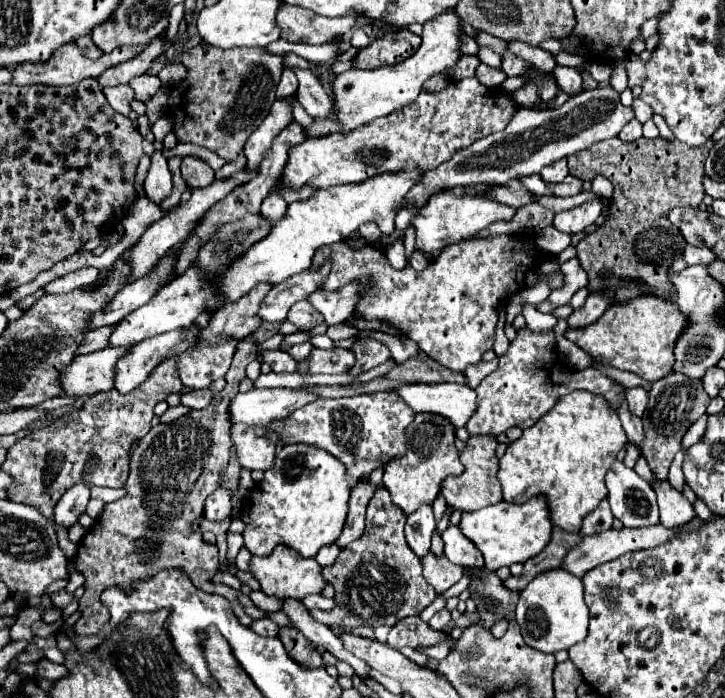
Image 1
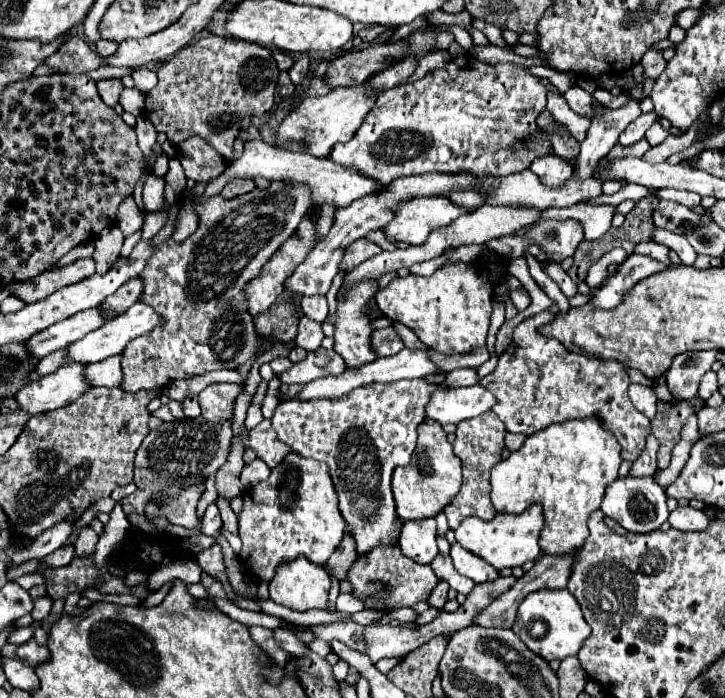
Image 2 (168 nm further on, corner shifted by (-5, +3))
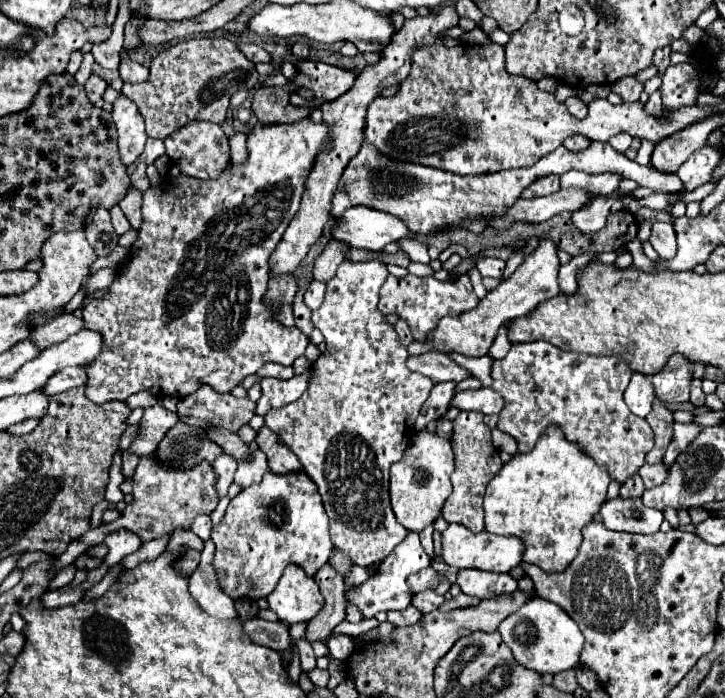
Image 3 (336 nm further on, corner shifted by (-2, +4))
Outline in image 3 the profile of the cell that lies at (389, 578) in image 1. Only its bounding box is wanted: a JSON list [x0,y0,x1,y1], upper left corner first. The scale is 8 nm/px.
[409,568,439,594]

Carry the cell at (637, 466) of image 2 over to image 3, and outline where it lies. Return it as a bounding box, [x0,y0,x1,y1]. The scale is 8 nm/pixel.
[619,474,645,498]

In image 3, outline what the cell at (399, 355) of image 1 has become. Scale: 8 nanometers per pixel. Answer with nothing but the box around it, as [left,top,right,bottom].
[409,238,559,358]

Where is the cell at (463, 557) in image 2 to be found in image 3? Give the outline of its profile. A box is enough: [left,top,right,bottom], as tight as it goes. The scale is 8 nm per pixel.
[457,570,517,600]

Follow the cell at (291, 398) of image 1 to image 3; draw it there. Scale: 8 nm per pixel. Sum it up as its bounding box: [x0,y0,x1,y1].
[407,352,471,384]

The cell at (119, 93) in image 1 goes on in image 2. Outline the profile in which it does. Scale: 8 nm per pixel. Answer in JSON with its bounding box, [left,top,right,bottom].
[96,79,122,107]

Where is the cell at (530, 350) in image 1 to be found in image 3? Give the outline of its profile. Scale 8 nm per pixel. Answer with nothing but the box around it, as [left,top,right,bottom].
[491,340,655,484]

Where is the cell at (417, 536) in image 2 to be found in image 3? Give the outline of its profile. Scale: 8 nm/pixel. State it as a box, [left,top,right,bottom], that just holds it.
[345,532,431,618]

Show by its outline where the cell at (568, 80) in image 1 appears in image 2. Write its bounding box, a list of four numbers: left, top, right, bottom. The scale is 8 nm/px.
[564,85,594,119]

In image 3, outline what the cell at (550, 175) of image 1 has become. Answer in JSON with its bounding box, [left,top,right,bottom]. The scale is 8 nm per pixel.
[523,176,559,198]

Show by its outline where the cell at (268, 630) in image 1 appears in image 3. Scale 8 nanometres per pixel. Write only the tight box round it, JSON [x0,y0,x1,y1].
[297,638,315,672]

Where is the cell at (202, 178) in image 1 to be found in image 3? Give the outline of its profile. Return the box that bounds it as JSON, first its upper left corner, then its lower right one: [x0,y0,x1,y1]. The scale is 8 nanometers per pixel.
[165,122,229,180]

